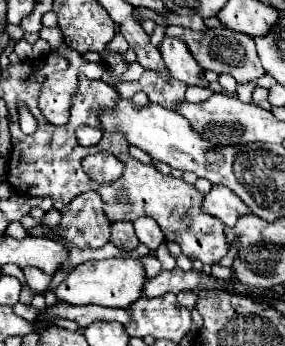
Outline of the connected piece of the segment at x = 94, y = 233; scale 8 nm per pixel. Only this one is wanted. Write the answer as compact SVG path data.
M95 190L83 192L61 210L61 224L49 228L39 224L29 230L33 236L59 236L77 248L101 248L109 242L111 222L105 216L103 200Z

